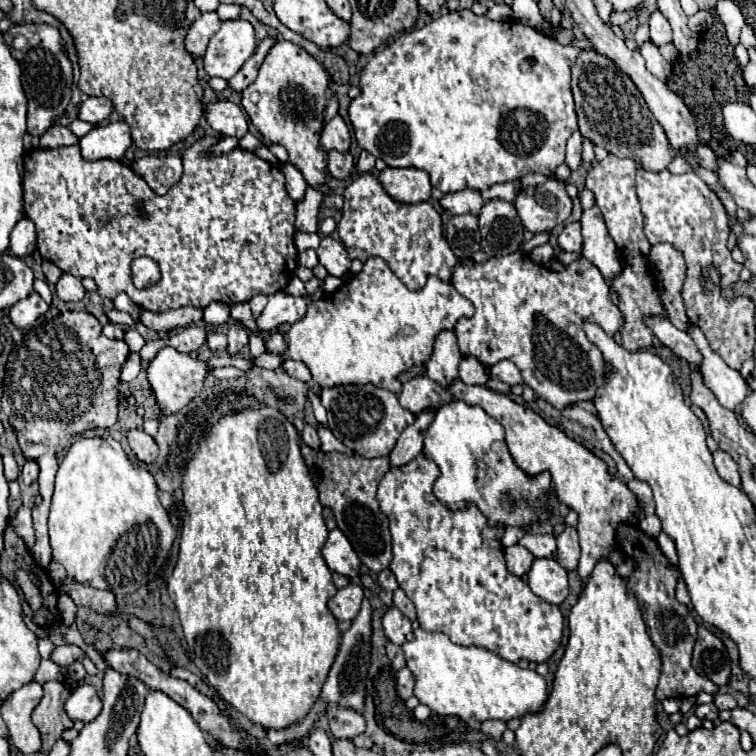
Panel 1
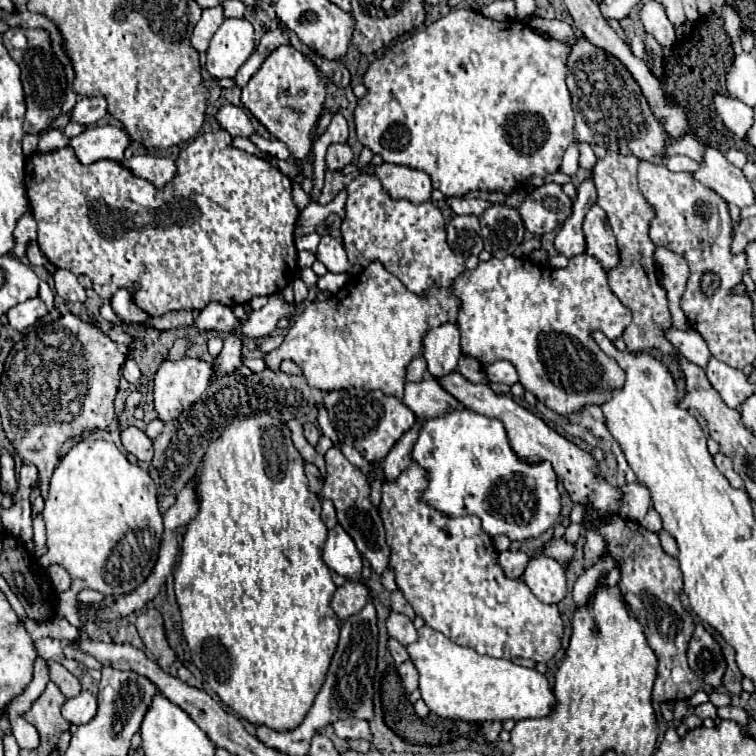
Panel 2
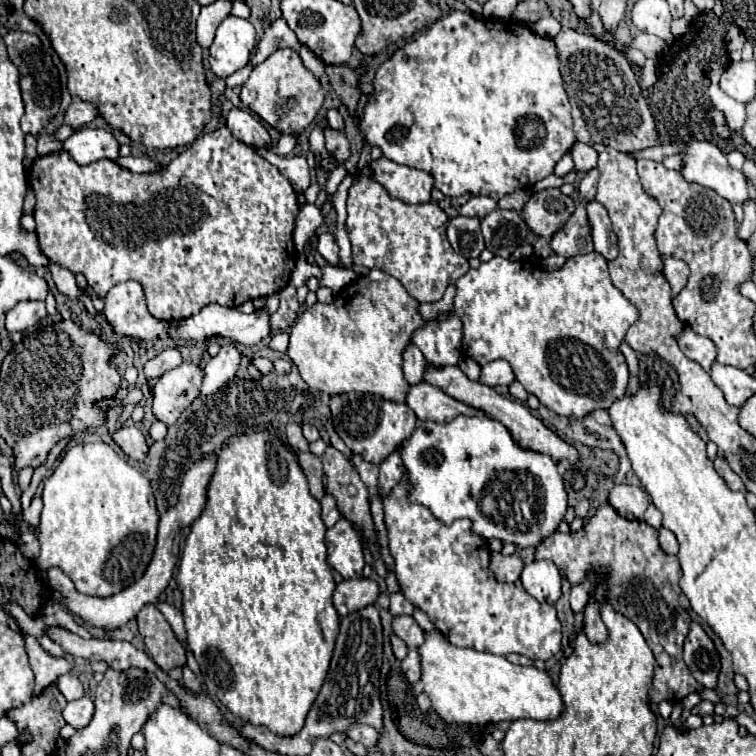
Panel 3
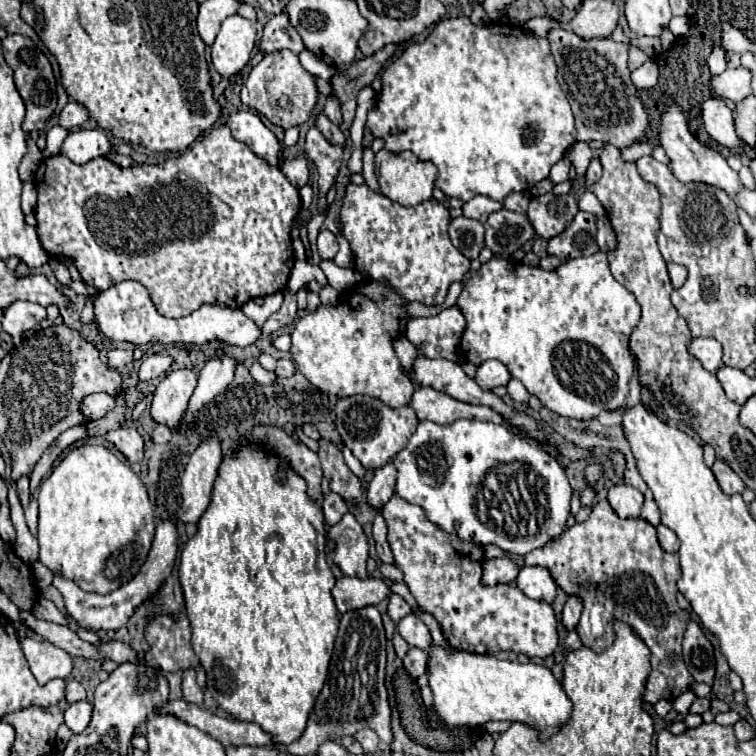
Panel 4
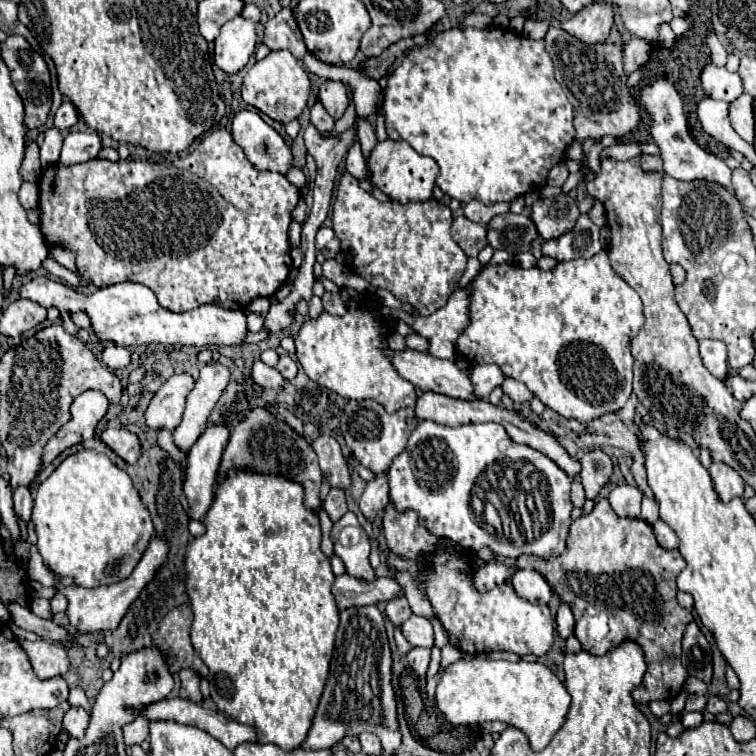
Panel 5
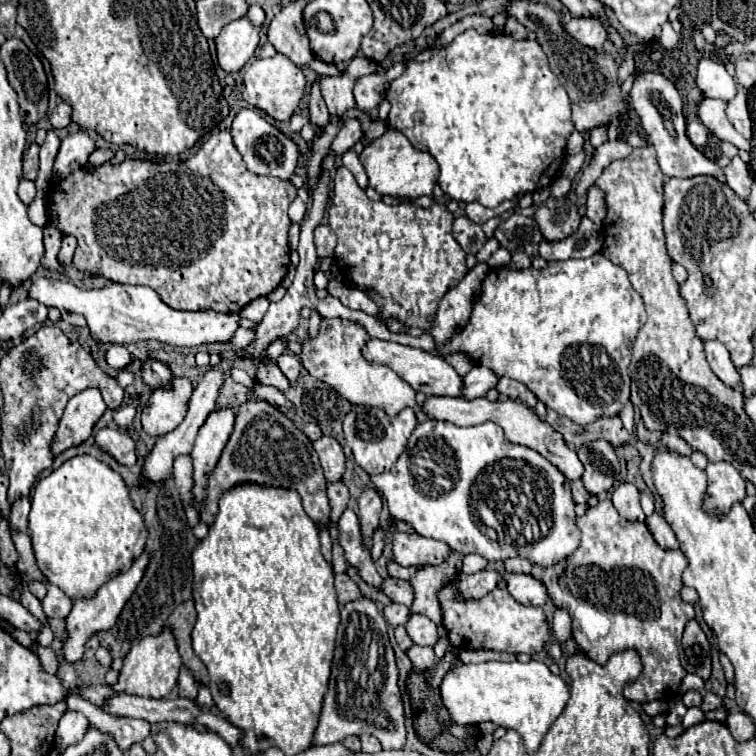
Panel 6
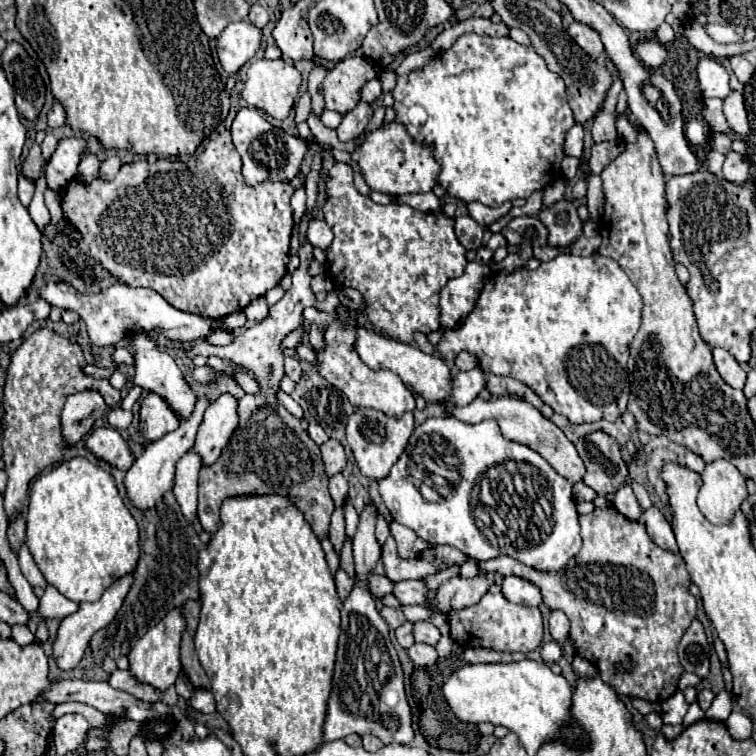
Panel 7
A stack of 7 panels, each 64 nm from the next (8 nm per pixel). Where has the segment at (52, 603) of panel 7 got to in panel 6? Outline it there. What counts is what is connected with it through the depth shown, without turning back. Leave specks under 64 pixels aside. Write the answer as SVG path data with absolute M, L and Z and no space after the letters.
M46 584L48 592L42 600L42 608L44 608L44 614L48 618L66 618L68 612L72 610L72 600L54 584Z

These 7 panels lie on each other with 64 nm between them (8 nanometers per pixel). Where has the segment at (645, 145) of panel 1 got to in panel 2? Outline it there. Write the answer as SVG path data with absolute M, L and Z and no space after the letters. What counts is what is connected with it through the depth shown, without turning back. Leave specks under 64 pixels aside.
M578 36L576 42L570 44L566 84L576 114L574 134L578 142L604 144L618 154L632 154L640 160L662 164L658 154L664 150L666 144L664 128L654 118L640 86L624 68L624 64L620 64L620 60L616 60L602 48L596 48L584 36Z

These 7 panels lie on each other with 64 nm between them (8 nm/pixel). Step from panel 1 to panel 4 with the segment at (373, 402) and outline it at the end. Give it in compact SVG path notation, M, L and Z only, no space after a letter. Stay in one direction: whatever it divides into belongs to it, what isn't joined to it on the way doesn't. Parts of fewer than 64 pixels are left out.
M350 396L336 404L336 430L340 432L344 444L362 462L364 468L378 470L388 464L402 448L418 426L416 412L412 406L388 408L384 402L370 396Z

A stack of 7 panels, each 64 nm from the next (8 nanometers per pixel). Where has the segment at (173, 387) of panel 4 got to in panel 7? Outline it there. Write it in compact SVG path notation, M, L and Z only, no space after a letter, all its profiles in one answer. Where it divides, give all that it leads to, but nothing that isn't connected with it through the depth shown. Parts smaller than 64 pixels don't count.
M150 392L140 406L140 434L146 442L160 440L164 434L176 430L180 426L176 414L170 406L154 392Z

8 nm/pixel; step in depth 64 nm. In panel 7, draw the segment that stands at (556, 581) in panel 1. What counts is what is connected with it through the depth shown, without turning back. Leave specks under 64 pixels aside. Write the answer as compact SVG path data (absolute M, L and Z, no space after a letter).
M506 576L502 580L502 596L508 602L524 604L524 606L540 606L542 604L540 590L532 582L518 578L518 576Z

